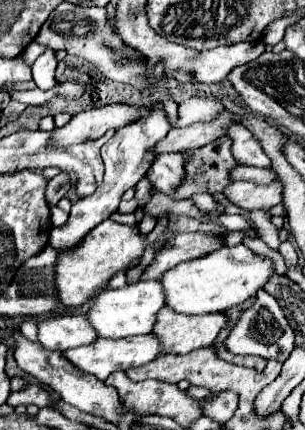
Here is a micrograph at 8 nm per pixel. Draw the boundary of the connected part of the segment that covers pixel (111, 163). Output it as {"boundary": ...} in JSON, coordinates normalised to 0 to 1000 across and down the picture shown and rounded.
{"boundary":[[[498,242],[498,256],[485,270],[452,274],[426,293],[380,302],[374,321],[361,321],[334,340],[334,372],[348,386],[341,423],[308,442],[308,451],[249,465],[249,474],[230,488],[223,516],[164,540],[164,572],[184,581],[230,581],[230,572],[249,572],[269,558],[269,549],[282,549],[308,526],[321,526],[321,516],[361,507],[361,498],[387,488],[400,451],[420,437],[439,437],[479,409],[485,391],[505,377],[505,363],[492,358],[492,340],[505,340],[505,330],[538,321],[551,302],[557,302],[557,284],[544,274],[544,260],[518,242]]]}

